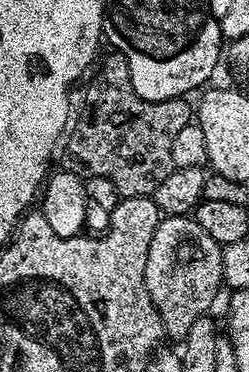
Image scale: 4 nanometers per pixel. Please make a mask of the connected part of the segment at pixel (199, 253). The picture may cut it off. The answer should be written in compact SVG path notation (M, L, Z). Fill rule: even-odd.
M189 215L166 216L159 219L156 234L152 234L152 246L148 246L148 262L144 270L144 278L148 286L148 294L156 306L162 319L165 335L177 342L185 341L188 330L192 330L192 322L196 318L207 315L211 311L214 299L218 296L218 287L223 287L222 279L222 250L223 245L215 242L208 230L200 226Z

